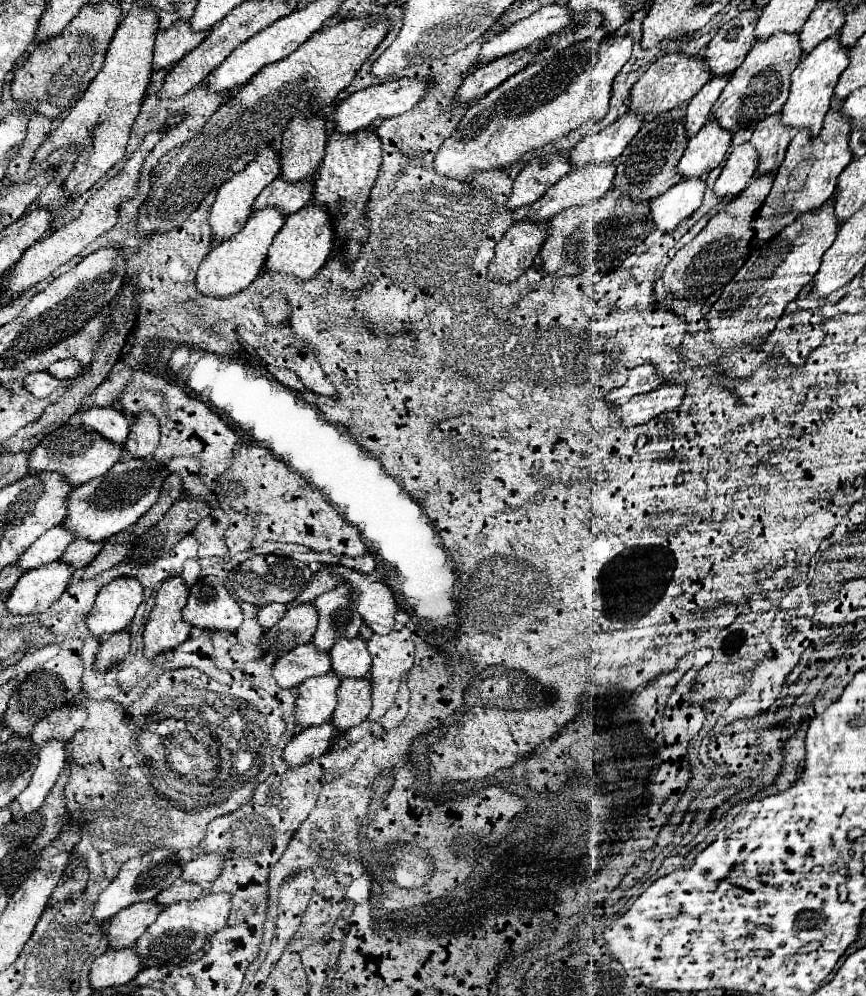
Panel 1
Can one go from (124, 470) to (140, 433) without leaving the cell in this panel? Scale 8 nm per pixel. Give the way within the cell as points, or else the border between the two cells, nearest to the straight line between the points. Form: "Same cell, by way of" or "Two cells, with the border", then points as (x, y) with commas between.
Two cells, with the border (126, 454), (128, 456), (134, 457), (135, 459), (146, 459), (153, 457)

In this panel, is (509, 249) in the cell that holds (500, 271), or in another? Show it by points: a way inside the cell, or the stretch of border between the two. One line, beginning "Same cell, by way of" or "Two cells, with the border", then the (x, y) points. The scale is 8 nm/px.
Same cell, by way of (501, 261)

